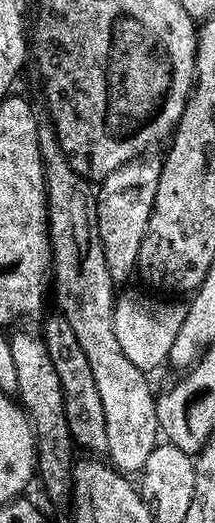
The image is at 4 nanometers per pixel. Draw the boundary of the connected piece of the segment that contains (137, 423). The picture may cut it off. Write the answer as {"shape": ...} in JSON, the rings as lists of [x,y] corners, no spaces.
{"shape":[[[41,122],[38,145],[44,162],[44,185],[48,198],[54,299],[56,295],[59,314],[70,321],[74,337],[78,337],[78,345],[82,345],[82,353],[86,353],[90,369],[94,369],[94,382],[98,384],[102,409],[106,413],[107,458],[111,466],[121,473],[140,473],[147,457],[158,444],[156,395],[148,384],[146,371],[130,363],[114,335],[112,318],[118,295],[116,291],[112,292],[114,284],[110,269],[106,269],[106,257],[98,237],[94,187],[72,168],[62,153],[51,122]]]}

